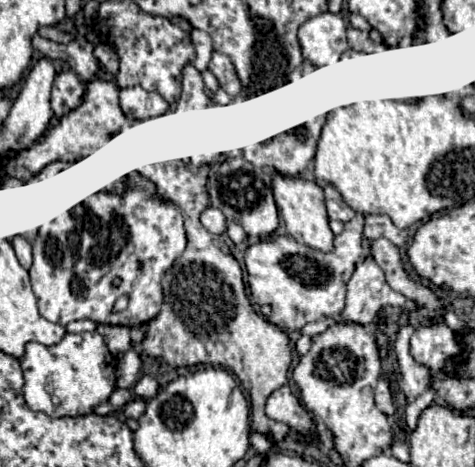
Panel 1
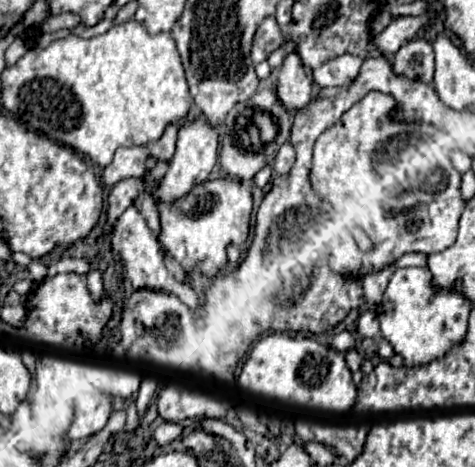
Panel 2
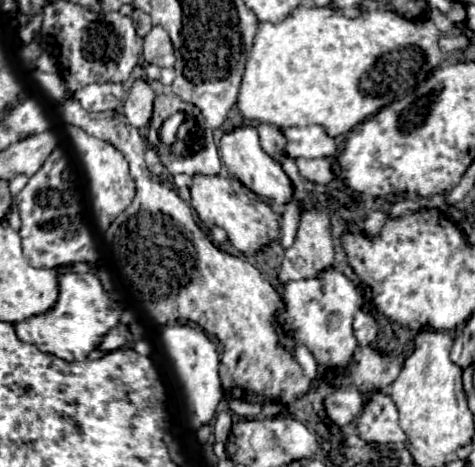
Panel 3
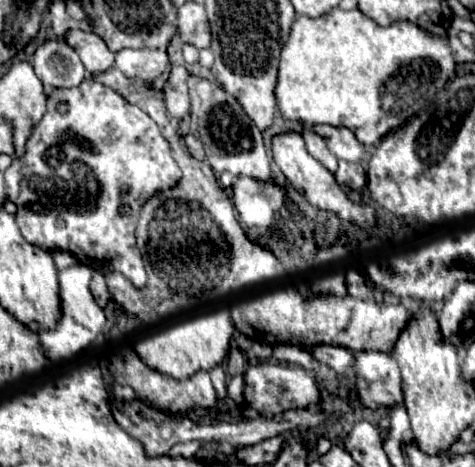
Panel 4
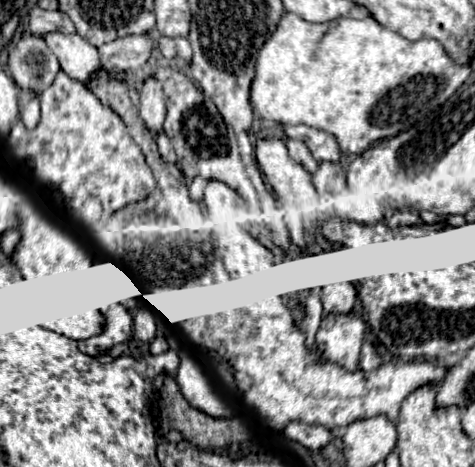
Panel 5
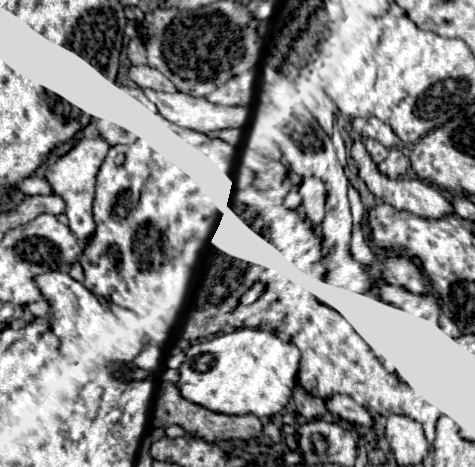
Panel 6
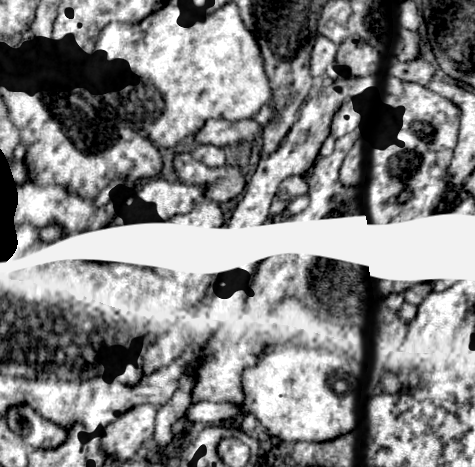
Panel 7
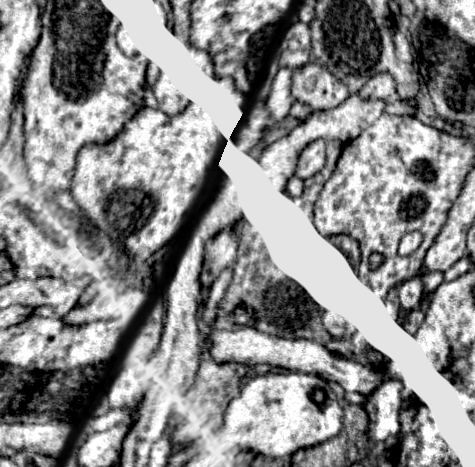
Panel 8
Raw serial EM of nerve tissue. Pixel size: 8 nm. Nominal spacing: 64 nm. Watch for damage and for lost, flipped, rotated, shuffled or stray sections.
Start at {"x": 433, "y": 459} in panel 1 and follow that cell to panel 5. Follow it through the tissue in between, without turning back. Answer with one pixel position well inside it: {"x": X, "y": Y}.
{"x": 435, "y": 462}

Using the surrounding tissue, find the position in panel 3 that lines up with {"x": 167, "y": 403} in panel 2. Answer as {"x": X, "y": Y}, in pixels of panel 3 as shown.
{"x": 307, "y": 443}

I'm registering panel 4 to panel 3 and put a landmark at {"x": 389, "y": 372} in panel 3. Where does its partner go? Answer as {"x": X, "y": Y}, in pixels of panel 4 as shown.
{"x": 385, "y": 332}

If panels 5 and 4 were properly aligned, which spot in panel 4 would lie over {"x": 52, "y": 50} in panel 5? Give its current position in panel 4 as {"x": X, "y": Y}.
{"x": 79, "y": 55}

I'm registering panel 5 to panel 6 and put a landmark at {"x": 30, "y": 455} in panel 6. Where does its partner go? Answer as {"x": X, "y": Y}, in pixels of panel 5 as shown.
{"x": 21, "y": 414}

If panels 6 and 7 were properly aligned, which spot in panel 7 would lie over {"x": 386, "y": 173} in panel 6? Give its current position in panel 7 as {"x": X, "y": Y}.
{"x": 197, "y": 175}

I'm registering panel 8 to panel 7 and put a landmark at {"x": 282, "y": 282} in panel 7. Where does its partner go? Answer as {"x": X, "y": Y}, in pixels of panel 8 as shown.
{"x": 229, "y": 320}

